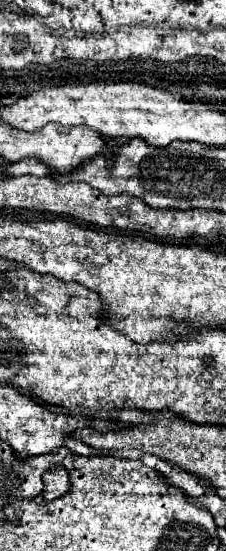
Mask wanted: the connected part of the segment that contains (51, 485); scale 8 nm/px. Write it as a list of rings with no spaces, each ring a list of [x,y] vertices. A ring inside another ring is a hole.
[[[51,468],[43,474],[44,489],[42,491],[44,501],[47,503],[61,497],[70,487],[68,474],[64,468]]]

